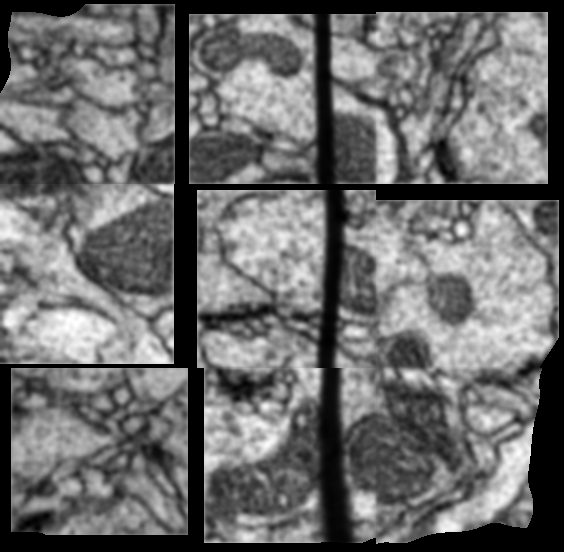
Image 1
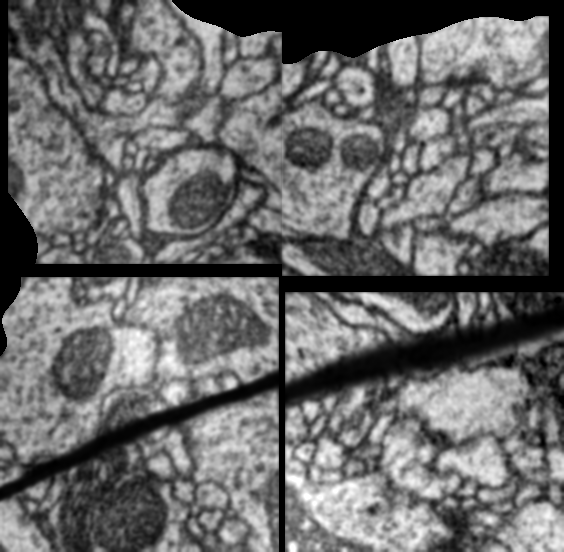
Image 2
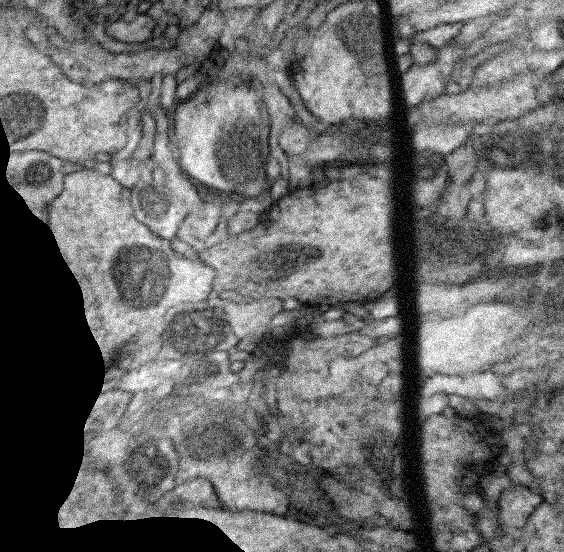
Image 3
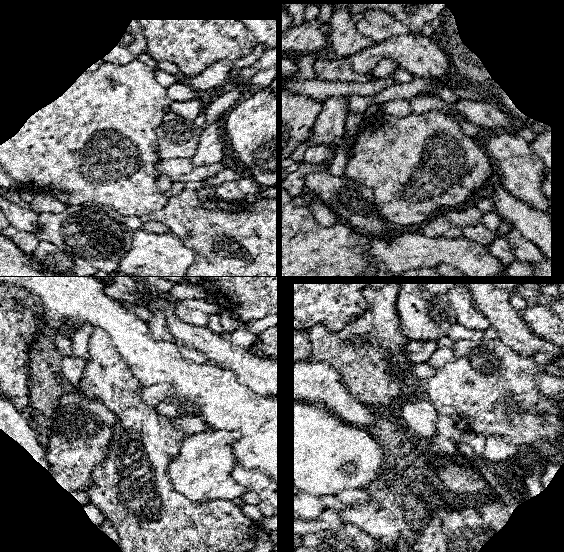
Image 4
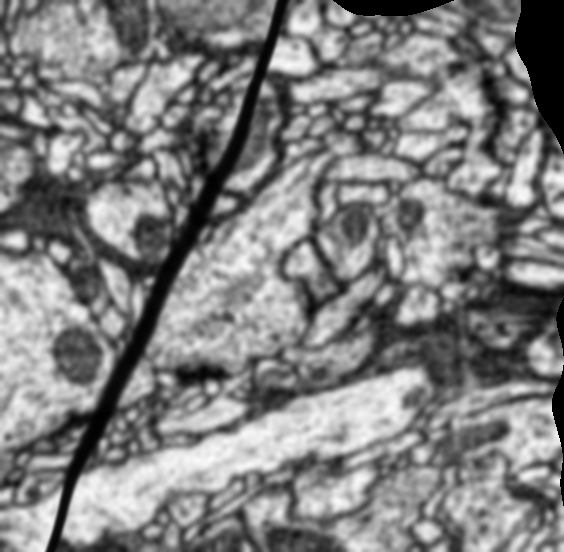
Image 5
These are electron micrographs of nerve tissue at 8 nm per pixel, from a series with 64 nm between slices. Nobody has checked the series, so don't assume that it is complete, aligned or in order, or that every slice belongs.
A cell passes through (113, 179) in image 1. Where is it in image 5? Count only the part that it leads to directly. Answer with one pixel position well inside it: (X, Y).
(333, 319)

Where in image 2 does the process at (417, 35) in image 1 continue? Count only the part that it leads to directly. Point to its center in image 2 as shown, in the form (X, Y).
(149, 74)

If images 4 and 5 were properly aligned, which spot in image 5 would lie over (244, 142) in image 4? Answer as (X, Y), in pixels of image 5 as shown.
(120, 238)

